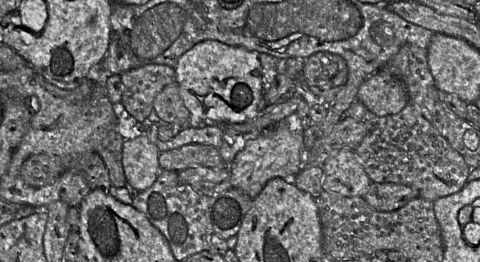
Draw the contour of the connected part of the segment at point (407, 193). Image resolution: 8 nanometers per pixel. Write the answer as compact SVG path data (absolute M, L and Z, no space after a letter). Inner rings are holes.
M372 182L363 198L375 210L389 212L403 207L418 196L418 190L412 186Z

